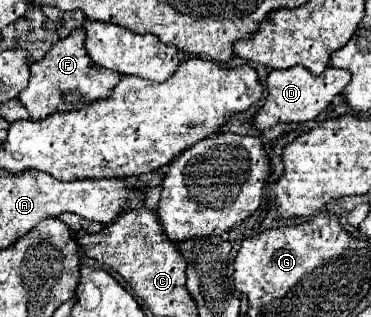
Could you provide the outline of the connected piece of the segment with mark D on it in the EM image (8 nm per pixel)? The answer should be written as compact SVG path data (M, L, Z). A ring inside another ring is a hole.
M301 65L283 69L283 71L271 71L267 77L267 93L269 93L267 103L255 113L253 127L263 131L269 127L275 127L277 123L291 123L291 121L301 123L301 121L315 119L331 103L331 99L347 87L349 79L351 79L349 71L335 69L335 67L327 67L321 75L309 73Z

